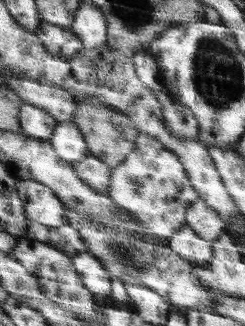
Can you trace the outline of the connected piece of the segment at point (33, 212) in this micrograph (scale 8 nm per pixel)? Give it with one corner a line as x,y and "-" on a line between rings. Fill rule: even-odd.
19,175
16,187
28,220
50,227
61,226
68,221
65,206
53,189
38,181
22,180

